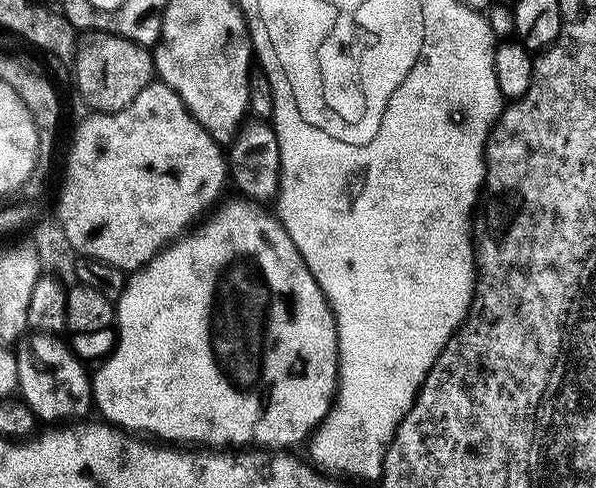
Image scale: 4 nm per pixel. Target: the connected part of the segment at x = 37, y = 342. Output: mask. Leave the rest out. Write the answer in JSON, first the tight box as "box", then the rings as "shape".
{"box":[17,333,94,424],"shape":[[[37,333],[36,335],[33,335],[30,339],[30,348],[24,349],[22,352],[19,351],[19,354],[17,355],[18,357],[18,366],[17,366],[17,380],[18,380],[18,392],[19,395],[21,396],[21,399],[23,400],[23,403],[31,409],[35,417],[41,422],[56,422],[55,424],[60,424],[63,422],[78,422],[84,419],[87,419],[89,416],[87,416],[90,408],[91,410],[93,409],[94,403],[93,403],[93,383],[91,380],[91,377],[89,376],[89,373],[87,372],[85,368],[87,368],[84,364],[83,361],[80,360],[72,350],[64,343],[64,345],[58,341],[61,339],[58,339],[57,337],[54,337],[53,335],[50,334],[45,334],[45,333]]]}

